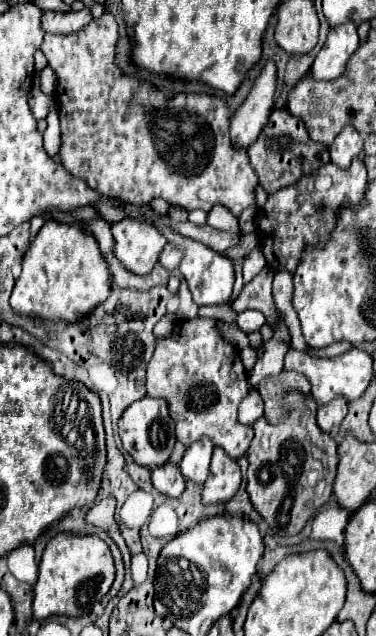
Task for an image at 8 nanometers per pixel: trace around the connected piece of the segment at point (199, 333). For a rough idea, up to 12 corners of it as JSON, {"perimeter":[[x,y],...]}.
{"perimeter":[[208,318],[156,342],[148,396],[164,398],[176,438],[208,436],[232,458],[252,426],[240,350]]}

